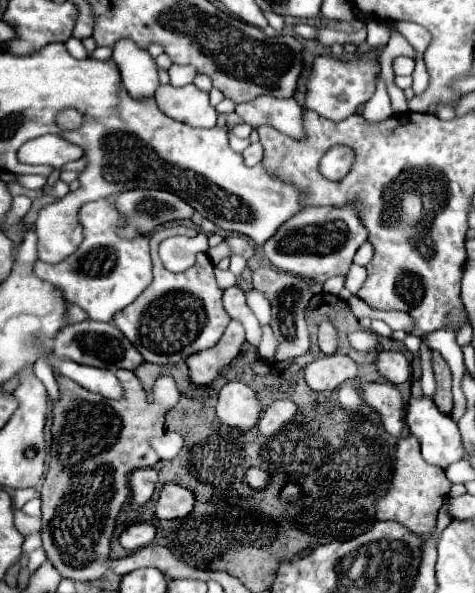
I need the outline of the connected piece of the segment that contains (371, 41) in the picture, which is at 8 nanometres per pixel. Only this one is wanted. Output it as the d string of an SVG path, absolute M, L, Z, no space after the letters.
M372 19L366 23L366 29L368 29L368 39L366 43L370 47L384 47L390 39L390 25L380 21L380 19Z

